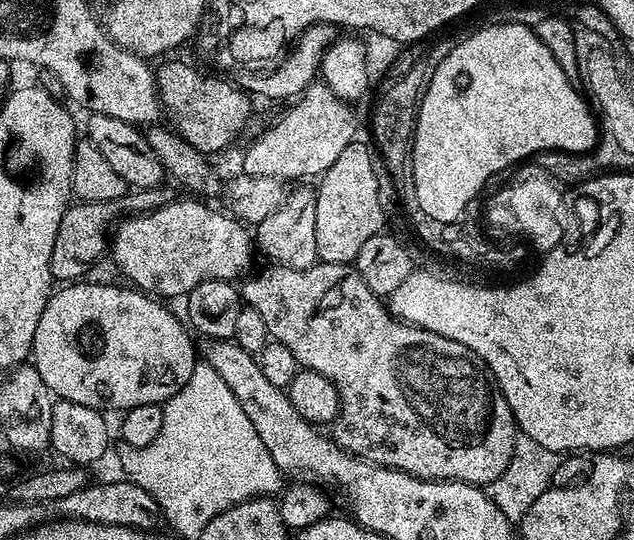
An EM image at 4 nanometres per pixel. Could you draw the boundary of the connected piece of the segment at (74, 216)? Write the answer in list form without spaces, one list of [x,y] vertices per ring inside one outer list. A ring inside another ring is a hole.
[[[162,185],[144,190],[131,188],[115,202],[76,201],[68,205],[66,212],[61,216],[61,228],[57,228],[57,240],[53,240],[53,256],[49,260],[52,279],[59,284],[71,284],[90,275],[87,273],[90,272],[91,265],[108,249],[109,231],[116,219],[120,216],[146,214],[149,210],[166,206],[169,195],[163,189]],[[111,221],[113,221],[112,226]],[[107,229],[109,229],[108,234]]]

